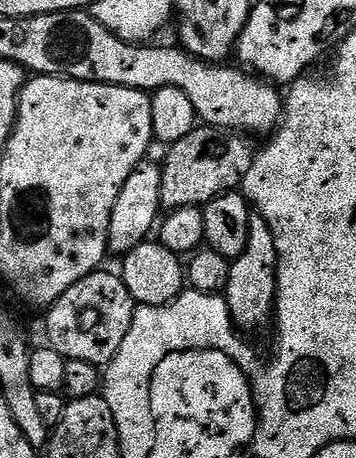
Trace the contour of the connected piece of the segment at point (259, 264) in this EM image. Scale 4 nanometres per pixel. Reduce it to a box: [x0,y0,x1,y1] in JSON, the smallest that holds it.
[225,214,278,333]

